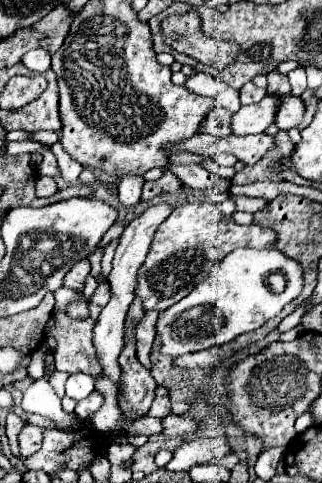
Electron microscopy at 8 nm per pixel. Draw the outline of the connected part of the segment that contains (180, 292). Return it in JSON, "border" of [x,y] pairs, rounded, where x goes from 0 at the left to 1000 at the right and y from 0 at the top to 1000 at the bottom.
{"border":[[[568,420],[494,466],[450,545],[425,561],[419,607],[444,623],[444,640],[506,644],[537,627],[587,611],[643,569],[736,511],[786,516],[842,516],[854,511],[854,478],[804,466],[736,466],[724,449],[693,445],[674,424],[624,420]]]}

